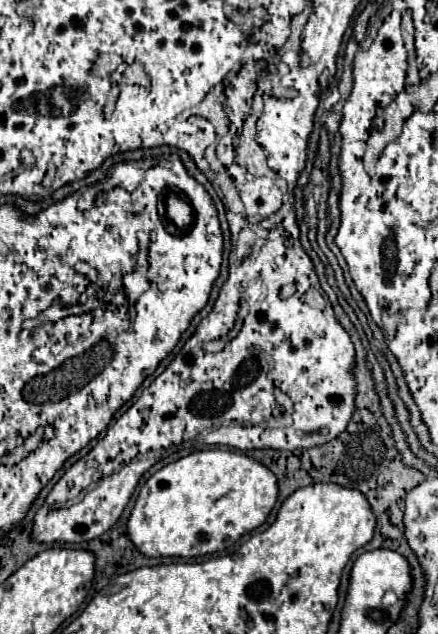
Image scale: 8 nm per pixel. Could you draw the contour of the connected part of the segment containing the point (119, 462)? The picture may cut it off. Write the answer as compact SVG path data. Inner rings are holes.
M290 213L278 226L265 219L251 227L262 238L269 238L257 258L245 258L241 266L229 266L229 278L223 284L213 312L201 320L195 334L185 342L171 366L143 390L141 398L107 430L87 456L77 460L53 486L43 508L35 514L33 538L39 542L87 542L107 532L123 514L139 478L161 458L169 446L179 446L185 438L195 440L203 432L203 444L223 444L239 450L275 448L309 450L335 440L345 432L353 412L357 382L351 376L355 368L355 346L347 330L337 322L331 302L321 290L313 298L309 286L317 282L309 256L299 246L300 229ZM284 238L291 242L285 246ZM273 356L275 366L269 368ZM273 386L281 388L295 404L293 424L275 428L269 418L283 412L273 404Z

